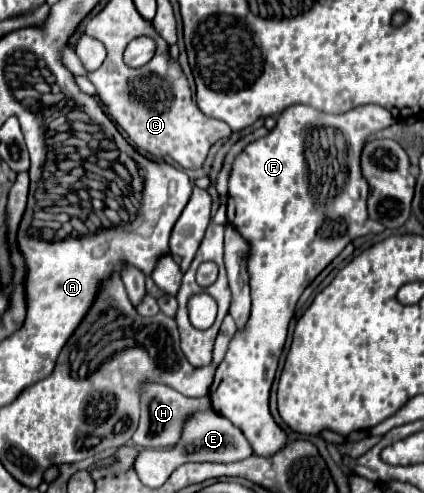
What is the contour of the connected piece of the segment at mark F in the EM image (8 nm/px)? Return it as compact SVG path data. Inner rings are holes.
M298 104L286 108L278 118L276 128L268 136L246 146L234 160L228 182L228 222L240 232L250 248L248 278L252 292L252 314L246 328L236 332L224 360L218 364L210 398L216 414L238 426L258 456L266 458L280 452L288 444L286 432L274 422L268 410L268 396L278 368L278 358L286 342L288 324L294 316L294 306L300 294L346 248L348 242L384 230L384 226L372 222L366 212L368 182L360 174L360 154L372 134L392 126L394 122L396 118L386 108L374 104L358 106L336 116Z

